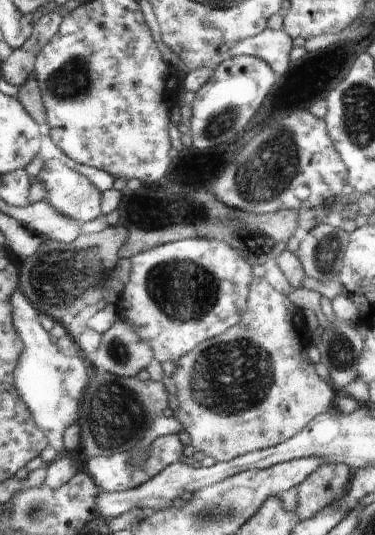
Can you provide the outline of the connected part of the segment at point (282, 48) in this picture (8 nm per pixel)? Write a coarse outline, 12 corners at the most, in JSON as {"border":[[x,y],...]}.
{"border":[[282,29],[231,45],[233,56],[262,59],[279,77],[289,68],[293,39]]}

